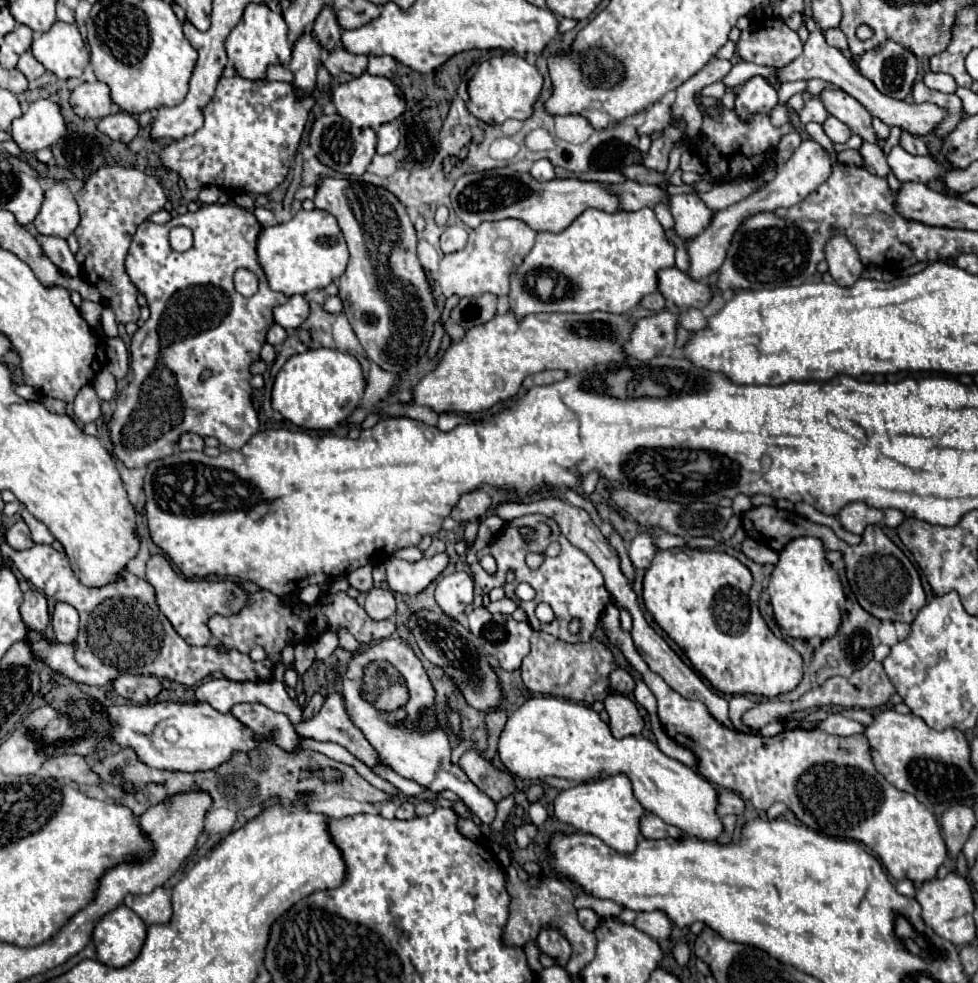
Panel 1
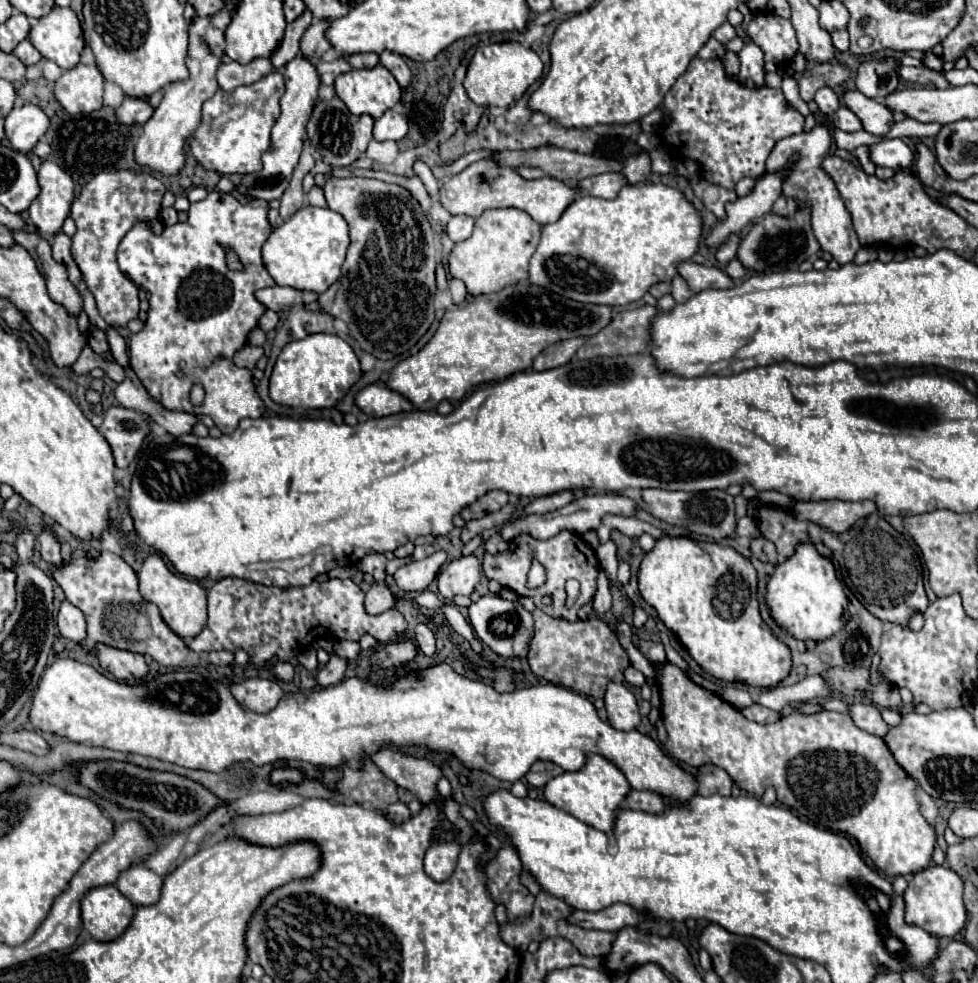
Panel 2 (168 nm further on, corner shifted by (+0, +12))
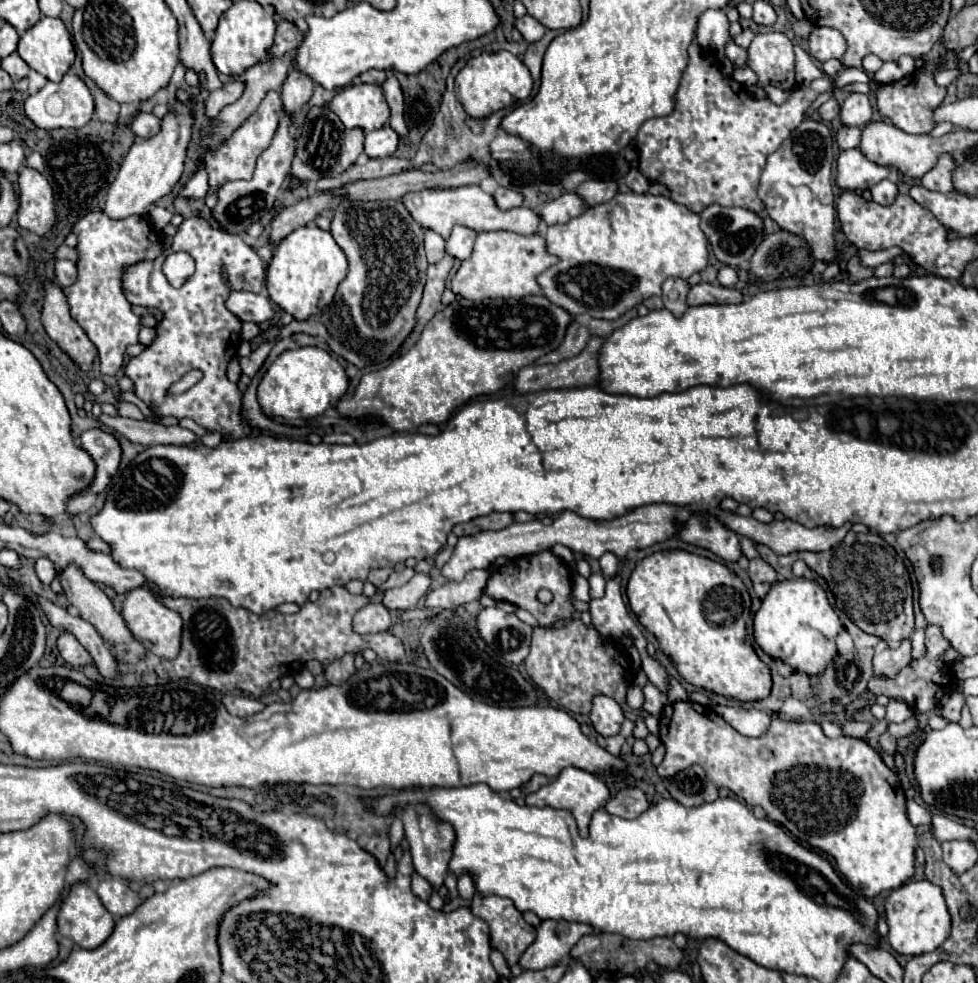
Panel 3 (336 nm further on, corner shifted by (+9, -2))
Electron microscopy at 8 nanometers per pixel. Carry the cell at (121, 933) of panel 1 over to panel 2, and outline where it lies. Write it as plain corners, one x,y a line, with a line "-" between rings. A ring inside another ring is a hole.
114,887
90,889
82,899
82,925
96,941
118,939
134,919
136,907

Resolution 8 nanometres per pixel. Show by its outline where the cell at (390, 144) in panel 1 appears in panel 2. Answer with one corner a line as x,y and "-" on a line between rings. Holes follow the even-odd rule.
388,109
388,111
386,111
380,119
376,119
376,123
374,123
374,139
376,139
376,141
388,141
388,139
400,141
400,139
406,135
406,131
408,131
406,119
404,119
400,113
392,111
392,109

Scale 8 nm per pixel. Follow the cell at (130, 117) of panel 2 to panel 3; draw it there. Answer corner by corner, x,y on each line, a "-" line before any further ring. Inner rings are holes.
139,113
135,117
135,123
131,123
131,131
141,139
157,135
159,129
161,129
161,119
157,119
153,113

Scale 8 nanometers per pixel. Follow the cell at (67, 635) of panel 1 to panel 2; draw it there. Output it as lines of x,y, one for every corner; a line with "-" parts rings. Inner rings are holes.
62,601
56,623
58,623
60,635
74,641
74,643
78,643
78,641
82,641
86,637
84,613
76,605
72,605
70,601

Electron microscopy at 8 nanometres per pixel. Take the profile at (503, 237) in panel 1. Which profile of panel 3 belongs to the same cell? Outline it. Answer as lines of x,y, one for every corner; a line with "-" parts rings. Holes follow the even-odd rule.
489,231
479,233
473,255
465,259
451,279
453,293
465,297
465,299
507,299
507,297
527,297
527,295
539,295
541,287
537,283
537,277
555,265
559,259
551,253
547,253
545,239
537,233
533,235
519,235
513,231

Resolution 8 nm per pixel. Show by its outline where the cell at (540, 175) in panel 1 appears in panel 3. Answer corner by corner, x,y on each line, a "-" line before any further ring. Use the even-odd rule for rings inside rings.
499,187
499,189
493,193
493,199
495,199
497,207
503,209
503,211
523,205
523,195
521,195
519,191
511,189
511,187

